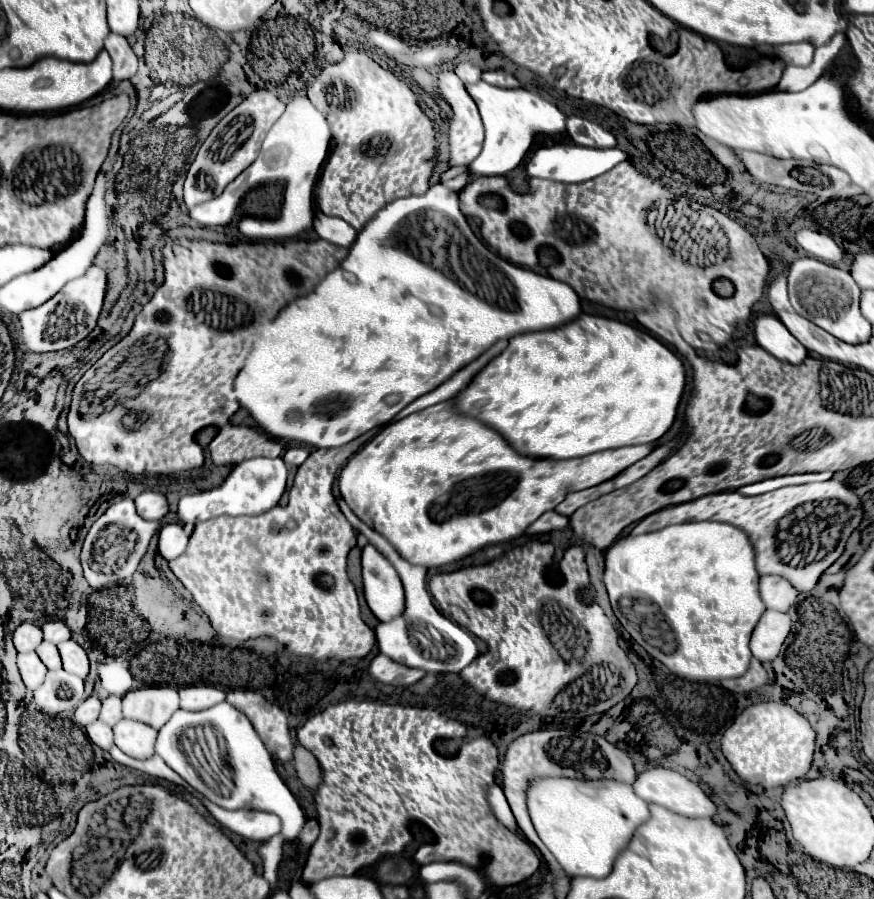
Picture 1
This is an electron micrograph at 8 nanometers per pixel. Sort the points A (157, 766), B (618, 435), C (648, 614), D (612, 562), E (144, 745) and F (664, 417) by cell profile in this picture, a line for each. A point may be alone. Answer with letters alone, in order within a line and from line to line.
A
B F
C D
E

